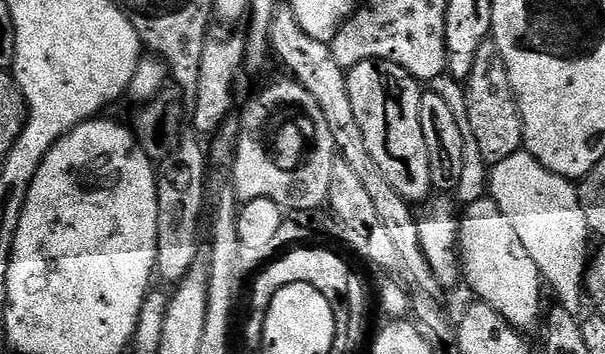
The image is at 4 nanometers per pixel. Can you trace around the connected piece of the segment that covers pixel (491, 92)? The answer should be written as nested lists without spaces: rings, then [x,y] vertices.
[[[492,37],[485,39],[483,45],[479,45],[479,50],[475,53],[475,61],[471,65],[471,73],[463,80],[463,87],[465,87],[463,123],[467,128],[468,138],[471,140],[472,146],[473,143],[477,146],[482,161],[486,165],[507,161],[507,157],[522,150],[525,138],[523,137],[523,121],[519,113],[519,105],[515,93],[511,89],[511,77],[507,77],[507,65],[503,65],[503,57]]]

